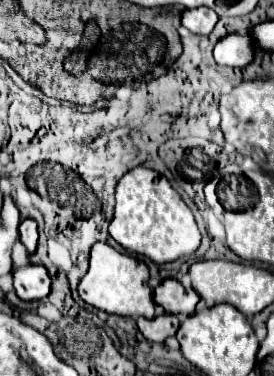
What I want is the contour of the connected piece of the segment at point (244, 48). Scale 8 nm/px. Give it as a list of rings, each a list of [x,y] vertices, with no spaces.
[[[228,34],[214,48],[214,60],[222,66],[244,68],[254,58],[254,44],[248,34]]]

